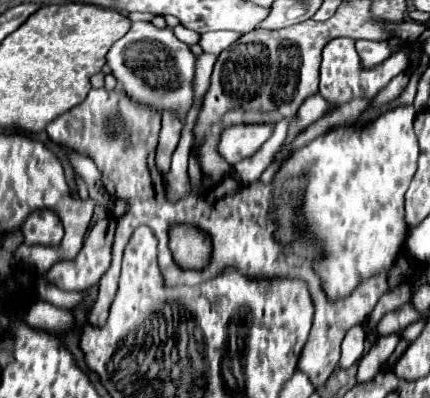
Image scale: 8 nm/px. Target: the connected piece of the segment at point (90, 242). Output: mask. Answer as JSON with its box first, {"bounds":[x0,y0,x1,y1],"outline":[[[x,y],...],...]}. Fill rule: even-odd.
{"bounds":[46,219,114,291],"outline":[[[100,219],[96,221],[86,239],[84,239],[84,247],[78,251],[78,255],[74,259],[62,259],[62,261],[56,261],[48,273],[46,273],[46,279],[56,285],[58,289],[62,291],[84,291],[92,285],[96,285],[100,281],[100,277],[104,275],[104,271],[108,269],[110,265],[110,247],[112,247],[112,239],[114,239],[114,219]]]}

